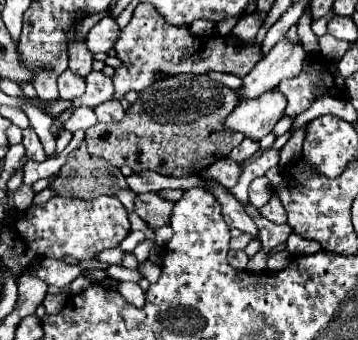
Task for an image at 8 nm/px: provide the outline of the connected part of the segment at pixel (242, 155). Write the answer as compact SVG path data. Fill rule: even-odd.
M243 139L243 143L241 143L237 149L231 149L231 151L229 151L227 159L235 159L235 161L247 161L247 159L249 159L249 157L255 153L255 149L259 149L259 143L249 141L249 139Z

